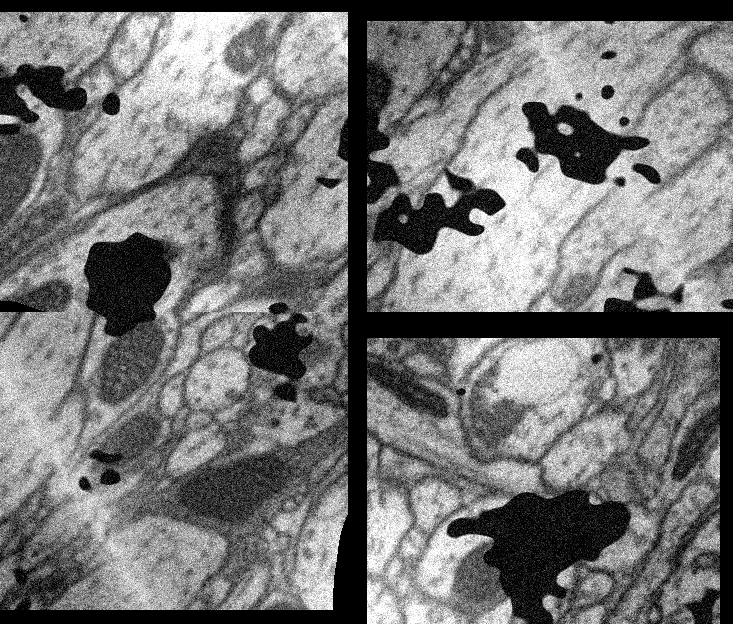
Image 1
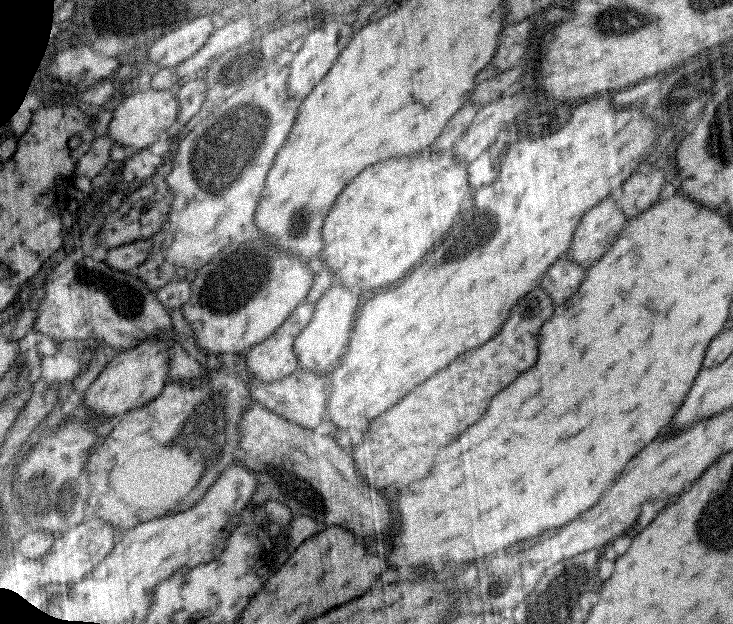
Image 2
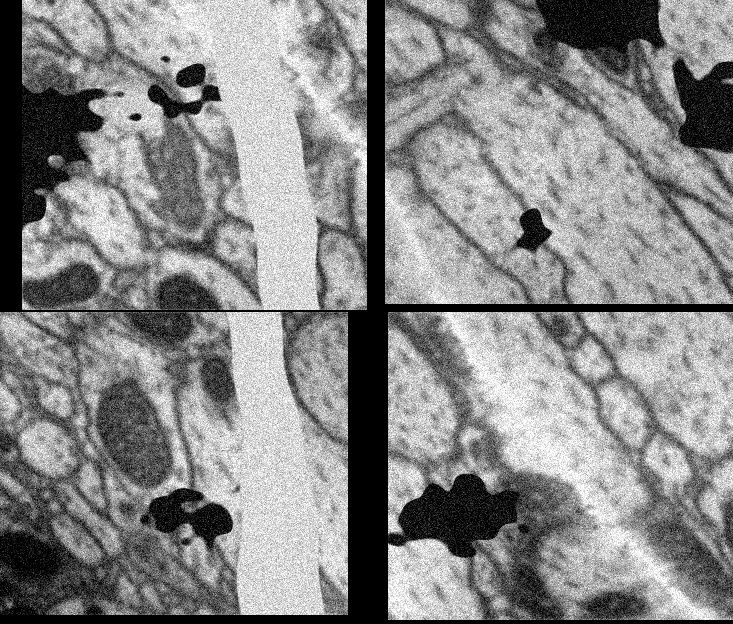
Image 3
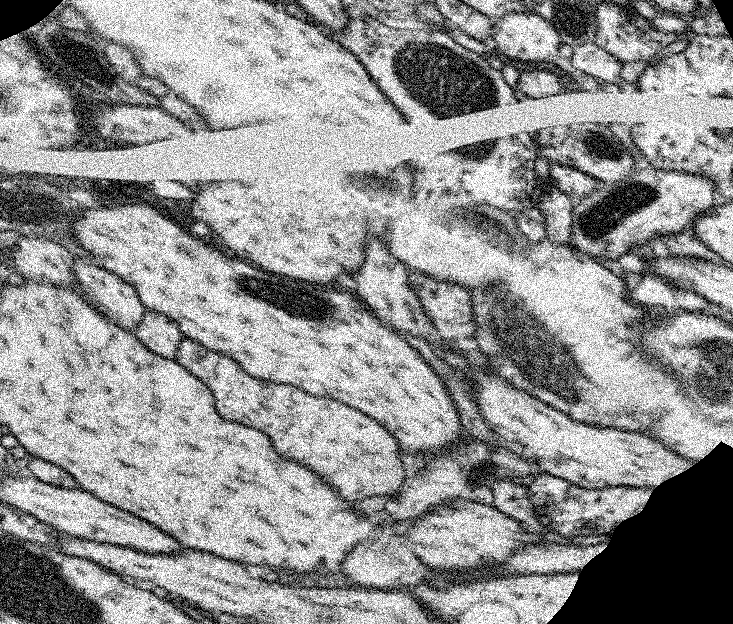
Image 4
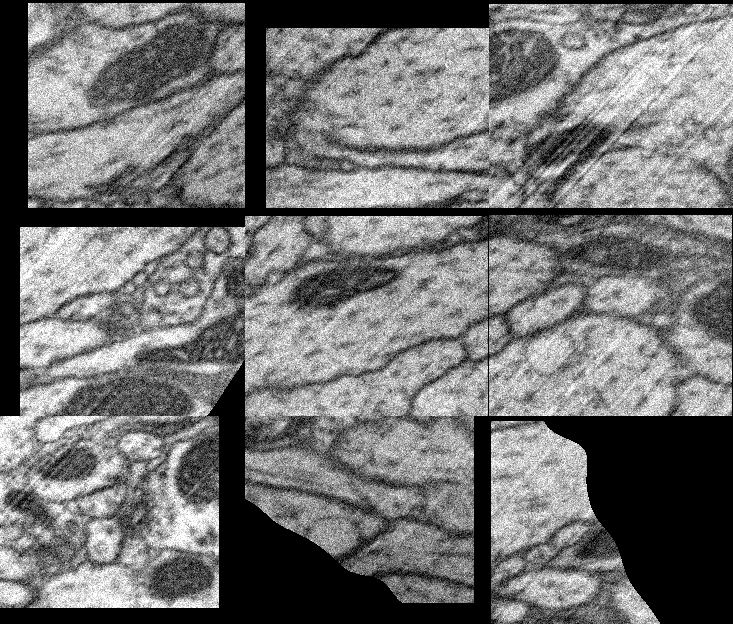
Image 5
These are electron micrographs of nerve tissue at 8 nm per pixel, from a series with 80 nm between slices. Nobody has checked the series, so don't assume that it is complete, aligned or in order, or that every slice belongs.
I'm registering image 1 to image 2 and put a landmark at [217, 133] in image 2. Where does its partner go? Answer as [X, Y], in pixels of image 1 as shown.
[143, 372]

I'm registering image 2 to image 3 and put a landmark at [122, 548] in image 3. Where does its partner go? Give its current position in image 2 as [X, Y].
[237, 32]

